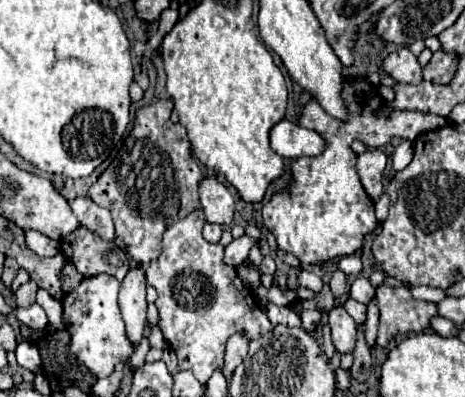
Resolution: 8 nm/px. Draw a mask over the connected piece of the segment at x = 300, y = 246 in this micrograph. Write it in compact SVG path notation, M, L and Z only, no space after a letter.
M364 76L344 80L342 102L348 110L348 120L338 120L326 114L318 100L310 98L302 110L300 126L320 132L326 138L326 150L322 156L306 162L296 160L292 164L294 180L290 184L290 192L274 194L262 208L264 224L276 236L278 246L294 254L302 266L322 264L330 258L354 254L362 246L364 236L378 228L374 202L364 192L358 178L358 156L350 148L354 140L362 140L372 148L384 148L392 138L416 140L422 132L430 132L446 124L442 116L420 112L420 120L414 120L416 112L386 108L382 96L378 96L376 88Z

